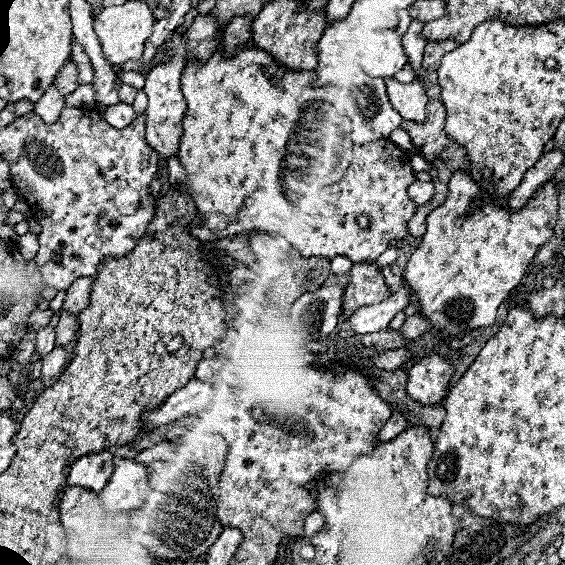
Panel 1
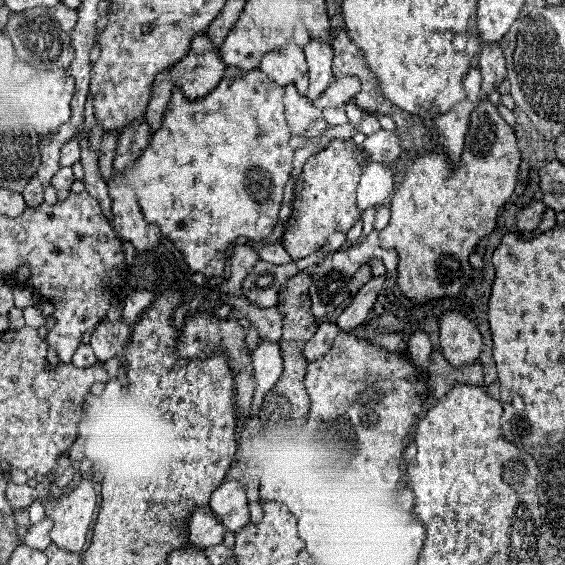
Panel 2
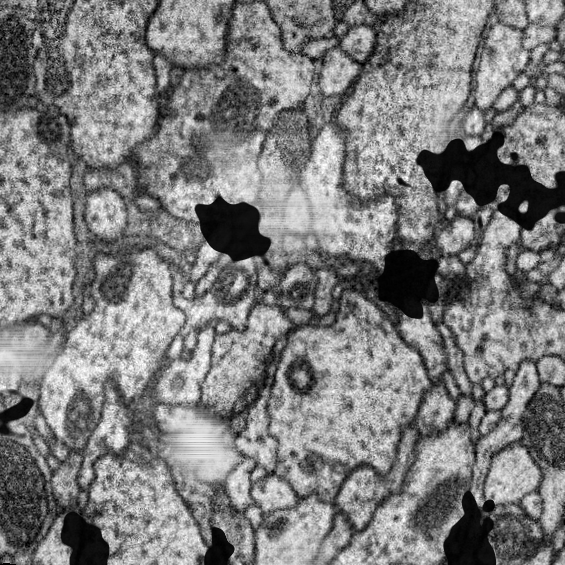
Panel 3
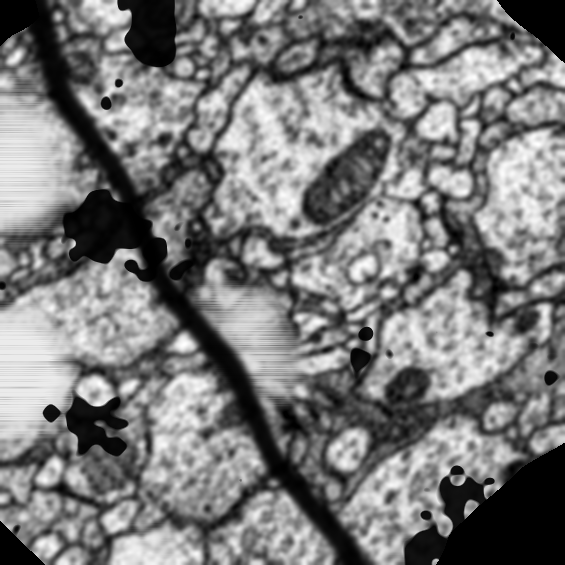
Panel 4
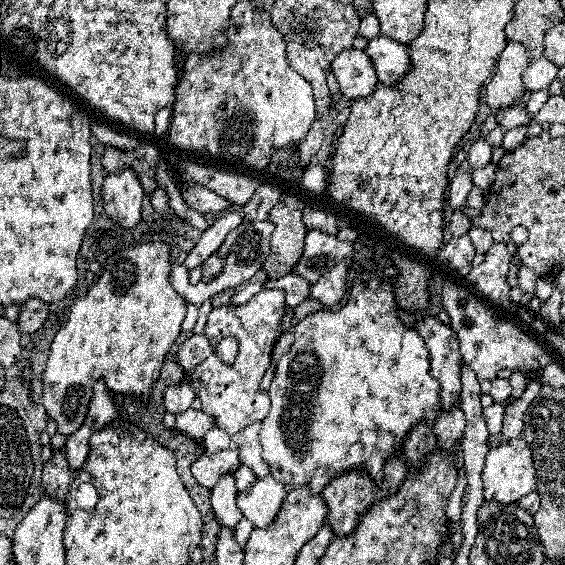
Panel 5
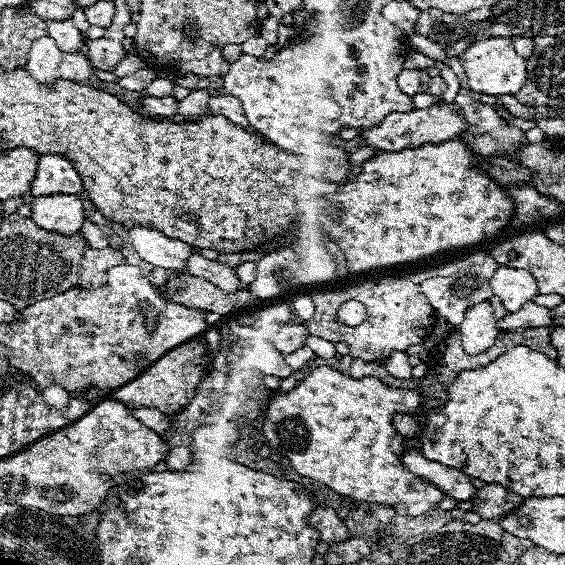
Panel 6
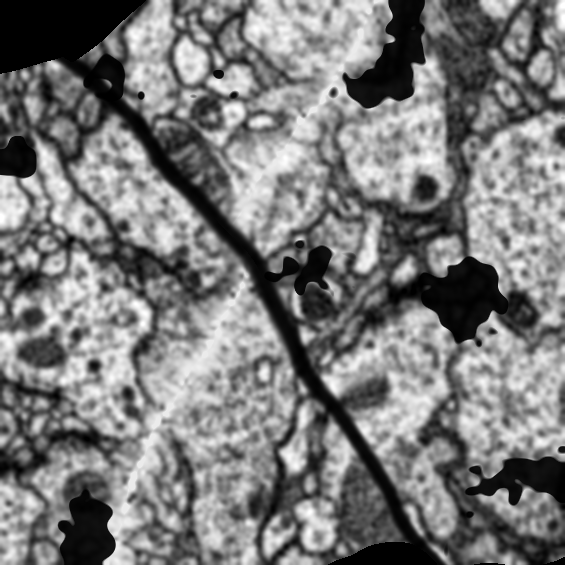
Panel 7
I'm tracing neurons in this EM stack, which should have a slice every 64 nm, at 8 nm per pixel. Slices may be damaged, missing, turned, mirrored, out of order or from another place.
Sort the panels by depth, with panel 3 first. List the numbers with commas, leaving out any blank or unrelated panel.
3, 2, 5, 4, 6, 1, 7

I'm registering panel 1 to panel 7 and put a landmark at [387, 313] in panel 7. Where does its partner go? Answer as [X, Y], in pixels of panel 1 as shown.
[351, 374]

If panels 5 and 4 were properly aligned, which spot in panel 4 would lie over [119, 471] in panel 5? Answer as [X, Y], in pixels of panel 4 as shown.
[528, 240]

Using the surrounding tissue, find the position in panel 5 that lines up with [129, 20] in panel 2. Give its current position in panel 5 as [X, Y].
[414, 550]

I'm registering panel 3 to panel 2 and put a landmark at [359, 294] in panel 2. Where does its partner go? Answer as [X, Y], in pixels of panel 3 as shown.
[206, 268]

